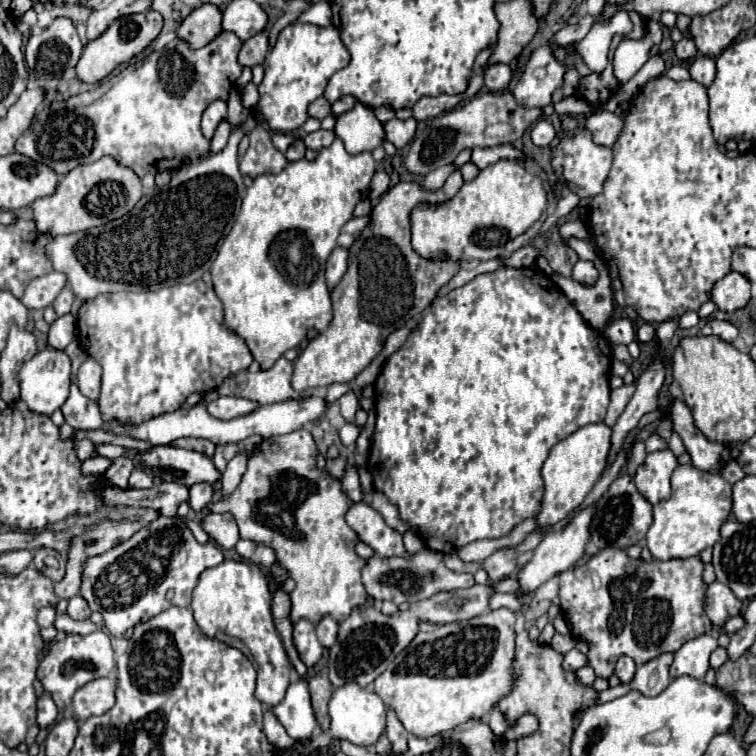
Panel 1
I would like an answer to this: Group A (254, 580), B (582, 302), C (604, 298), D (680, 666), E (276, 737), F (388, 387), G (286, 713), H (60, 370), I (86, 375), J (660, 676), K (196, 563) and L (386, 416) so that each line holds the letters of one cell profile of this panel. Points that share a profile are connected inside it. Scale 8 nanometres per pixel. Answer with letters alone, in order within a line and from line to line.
A
B C
D
E
F L
G
H
I
J
K

